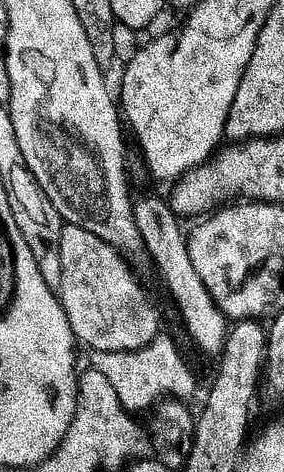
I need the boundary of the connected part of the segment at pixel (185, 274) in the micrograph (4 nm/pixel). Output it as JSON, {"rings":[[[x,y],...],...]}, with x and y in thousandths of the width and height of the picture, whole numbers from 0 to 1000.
{"rings":[[[479,415],[465,430],[465,456],[486,477],[489,496],[507,502],[511,532],[528,538],[616,633],[665,712],[718,748],[750,758],[771,756],[789,744],[803,676],[754,644],[750,629],[683,570],[680,553],[669,551],[658,498],[634,479],[630,456],[588,422],[570,424],[549,415]]]}

